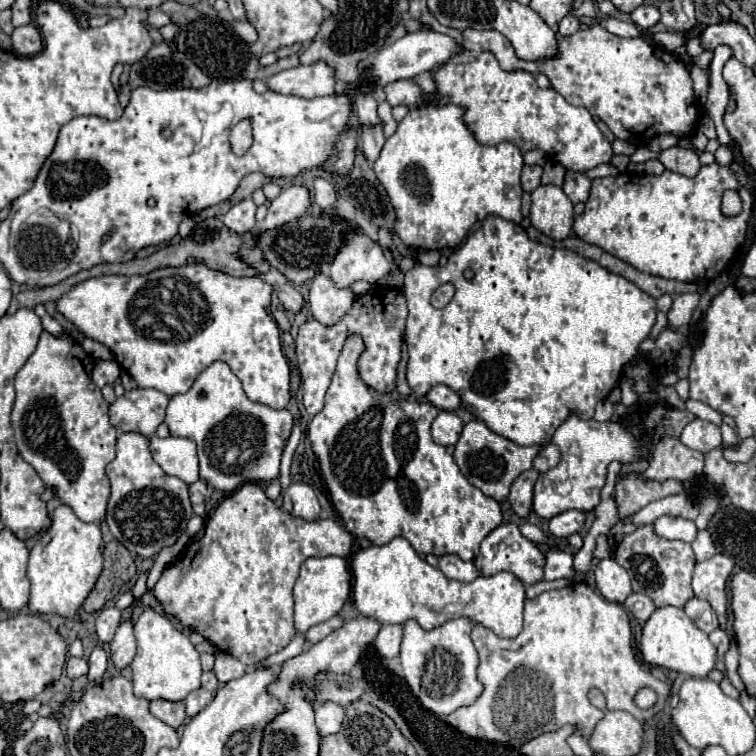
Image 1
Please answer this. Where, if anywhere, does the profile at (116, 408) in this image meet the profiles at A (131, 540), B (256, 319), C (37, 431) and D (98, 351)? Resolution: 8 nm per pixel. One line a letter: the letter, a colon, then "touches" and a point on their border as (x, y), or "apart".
A: touches (134, 432)
B: touches (154, 389)
C: touches (109, 420)
D: apart

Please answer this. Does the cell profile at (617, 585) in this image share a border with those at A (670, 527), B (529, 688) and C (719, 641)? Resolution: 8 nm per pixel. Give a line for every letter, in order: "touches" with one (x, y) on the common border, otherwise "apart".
A: apart
B: touches (607, 599)
C: apart

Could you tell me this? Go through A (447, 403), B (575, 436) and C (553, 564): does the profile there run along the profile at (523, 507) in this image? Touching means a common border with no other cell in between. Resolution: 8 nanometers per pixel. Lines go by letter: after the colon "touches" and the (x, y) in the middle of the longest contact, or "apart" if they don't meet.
A: apart
B: touches (533, 492)
C: apart

